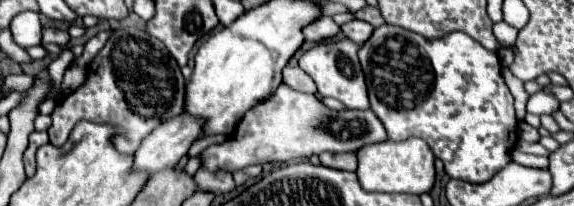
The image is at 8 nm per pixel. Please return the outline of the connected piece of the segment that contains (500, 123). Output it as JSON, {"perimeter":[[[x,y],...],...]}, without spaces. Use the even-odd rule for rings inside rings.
{"perimeter":[[[384,24],[384,26],[380,26],[380,28],[374,30],[374,34],[370,36],[370,40],[360,48],[358,56],[360,56],[360,64],[362,64],[362,70],[364,70],[364,76],[366,76],[366,86],[368,86],[368,96],[370,96],[370,108],[380,118],[380,122],[384,124],[390,140],[400,142],[400,140],[406,140],[410,136],[424,138],[428,142],[428,146],[432,148],[434,156],[444,162],[446,174],[450,178],[460,178],[464,182],[473,184],[482,184],[488,182],[488,180],[492,180],[494,174],[500,172],[510,162],[508,154],[516,146],[516,138],[514,138],[516,136],[516,114],[514,114],[514,98],[512,98],[512,94],[510,94],[504,78],[502,78],[502,66],[500,66],[498,54],[488,52],[476,40],[472,40],[470,36],[466,36],[464,32],[452,32],[452,34],[444,36],[444,38],[438,38],[438,40],[426,40],[420,34],[412,34],[410,30],[404,30],[400,26],[388,26],[388,24]]]}

